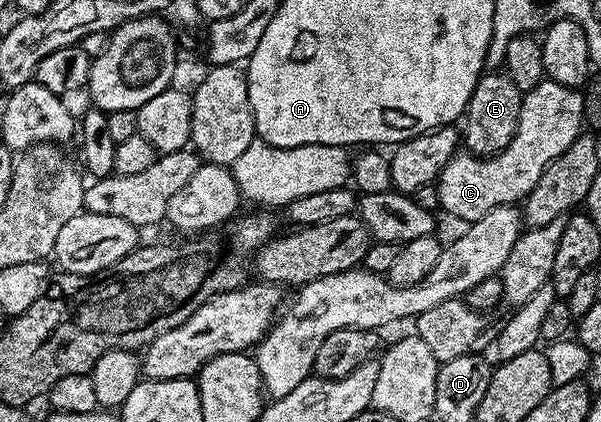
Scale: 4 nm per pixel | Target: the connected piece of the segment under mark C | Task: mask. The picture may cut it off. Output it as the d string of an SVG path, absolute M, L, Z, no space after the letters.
M551 81L539 83L533 91L524 95L518 129L514 133L510 145L506 145L506 149L487 157L458 153L444 166L439 179L434 184L440 202L439 210L453 215L456 219L464 219L463 222L469 224L486 217L486 213L490 213L490 209L495 207L519 204L527 199L529 193L534 189L534 185L538 185L538 177L542 177L544 170L558 156L566 153L566 149L570 149L572 142L582 134L584 126L584 96L577 88Z

